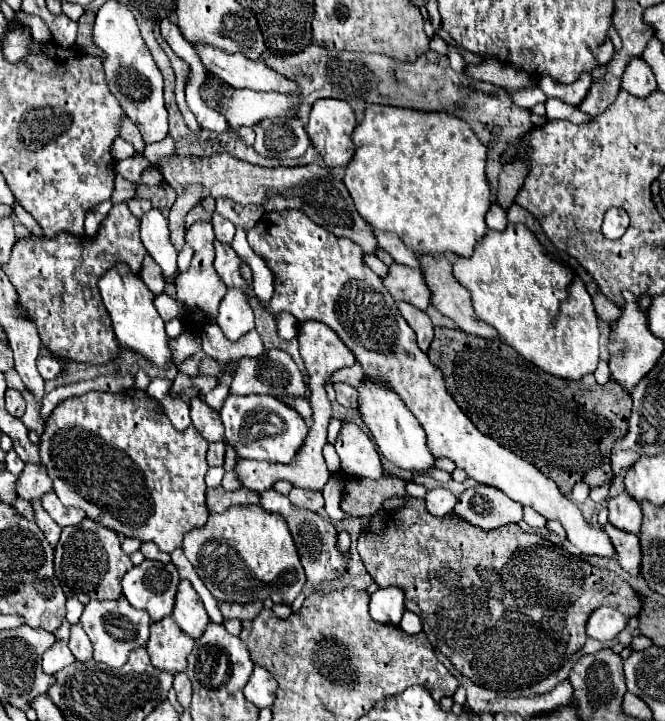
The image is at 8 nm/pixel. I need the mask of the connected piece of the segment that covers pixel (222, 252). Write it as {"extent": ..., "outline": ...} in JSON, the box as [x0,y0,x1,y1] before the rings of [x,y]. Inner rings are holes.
{"extent":[214,240,256,299],"outline":[[[218,240],[214,241],[214,268],[218,272],[218,276],[222,278],[222,282],[227,287],[241,287],[248,294],[249,299],[256,297],[252,287],[248,286],[242,276],[240,276],[240,258],[236,256],[236,252],[230,248],[226,248],[226,244]]]}

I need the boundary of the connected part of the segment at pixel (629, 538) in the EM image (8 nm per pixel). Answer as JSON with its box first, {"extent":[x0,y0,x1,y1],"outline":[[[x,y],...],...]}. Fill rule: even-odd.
{"extent":[602,524,640,576],"outline":[[[612,524],[602,526],[608,538],[612,538],[612,546],[616,550],[618,564],[630,574],[640,576],[640,542],[636,534],[628,534],[624,530],[616,530]]]}

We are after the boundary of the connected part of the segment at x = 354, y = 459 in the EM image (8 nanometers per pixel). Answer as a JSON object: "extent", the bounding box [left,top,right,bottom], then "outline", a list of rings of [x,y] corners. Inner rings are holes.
{"extent":[334,422,382,480],"outline":[[[348,422],[346,428],[340,430],[334,446],[340,456],[340,466],[344,472],[374,480],[382,476],[382,464],[376,444],[356,424]]]}

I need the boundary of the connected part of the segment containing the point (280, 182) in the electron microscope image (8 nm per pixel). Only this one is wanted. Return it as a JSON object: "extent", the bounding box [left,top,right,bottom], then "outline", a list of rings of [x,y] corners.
{"extent":[154,152,376,254],"outline":[[[216,152],[204,158],[170,154],[154,166],[162,172],[166,184],[170,184],[178,194],[178,200],[168,214],[170,242],[176,248],[176,252],[180,252],[184,246],[186,230],[182,230],[182,226],[186,222],[186,214],[190,212],[190,208],[194,208],[202,198],[210,194],[214,198],[234,200],[242,206],[248,206],[248,204],[264,206],[266,212],[282,212],[282,210],[294,210],[294,208],[302,210],[318,226],[324,226],[336,236],[346,236],[358,246],[362,246],[366,254],[374,254],[376,240],[374,240],[374,234],[370,232],[368,222],[356,212],[346,186],[338,178],[334,178],[328,168],[322,168],[318,164],[296,166],[296,168],[282,168],[282,166],[262,168],[262,166],[244,162],[240,158],[234,158],[228,152],[222,152],[222,154]]]}

